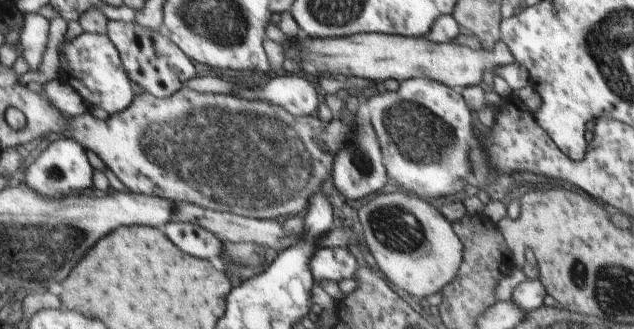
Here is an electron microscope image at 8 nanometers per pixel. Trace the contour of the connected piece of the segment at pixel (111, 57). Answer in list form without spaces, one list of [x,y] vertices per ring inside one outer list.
[[[85,31],[72,39],[68,46],[64,45],[61,61],[62,71],[58,79],[72,85],[89,106],[103,107],[112,116],[132,107],[137,96],[132,77],[124,65],[120,49],[109,35]]]

